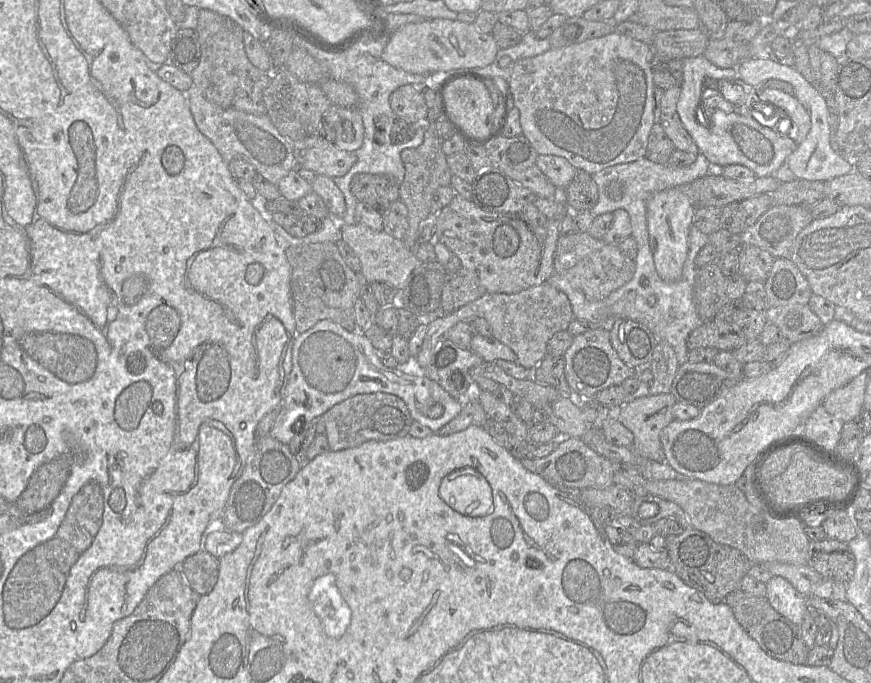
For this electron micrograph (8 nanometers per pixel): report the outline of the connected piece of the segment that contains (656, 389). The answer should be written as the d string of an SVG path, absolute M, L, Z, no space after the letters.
M659 341L649 362L653 380L649 395L669 393L679 368L673 348L665 341Z

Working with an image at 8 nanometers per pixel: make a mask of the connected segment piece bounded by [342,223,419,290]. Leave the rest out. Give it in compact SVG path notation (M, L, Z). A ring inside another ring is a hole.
M363 224L345 225L342 229L342 241L351 248L359 260L360 274L370 284L385 283L397 290L403 290L409 276L419 263L403 240L396 239L383 230L373 231Z

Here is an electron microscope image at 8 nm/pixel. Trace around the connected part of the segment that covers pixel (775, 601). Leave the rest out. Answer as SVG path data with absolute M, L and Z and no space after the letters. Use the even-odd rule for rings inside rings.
M772 576L765 585L765 598L774 610L800 626L810 611L807 597L802 596L786 579L779 576Z

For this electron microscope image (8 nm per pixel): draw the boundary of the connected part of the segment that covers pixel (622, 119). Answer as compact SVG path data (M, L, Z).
M613 31L514 64L508 81L514 106L519 110L522 135L538 155L565 158L576 169L591 175L611 166L645 157L649 134L655 124L655 85L651 61L652 46Z

